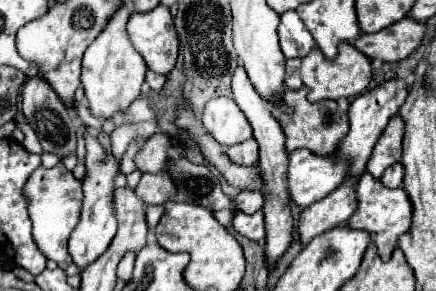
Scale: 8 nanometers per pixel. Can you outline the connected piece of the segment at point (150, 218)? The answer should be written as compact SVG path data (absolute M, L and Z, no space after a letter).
M148 205L146 207L146 221L148 221L150 229L156 227L156 223L158 223L162 213L164 213L164 205Z

